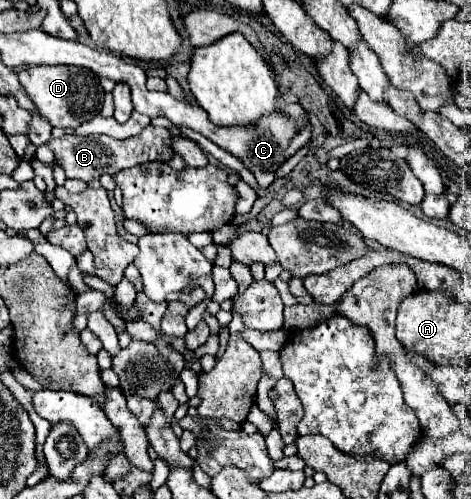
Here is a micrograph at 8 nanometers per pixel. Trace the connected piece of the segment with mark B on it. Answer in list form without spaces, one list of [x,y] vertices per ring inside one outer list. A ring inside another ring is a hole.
[[[145,127],[139,135],[129,137],[129,139],[113,139],[109,135],[87,135],[87,137],[79,137],[79,135],[63,135],[61,139],[51,139],[49,147],[55,153],[55,163],[61,165],[67,173],[67,179],[81,179],[81,181],[91,181],[91,179],[99,179],[101,175],[109,173],[119,173],[121,169],[129,169],[141,163],[149,163],[149,161],[169,161],[173,157],[173,149],[169,147],[171,141],[171,133],[167,129],[161,127]]]

